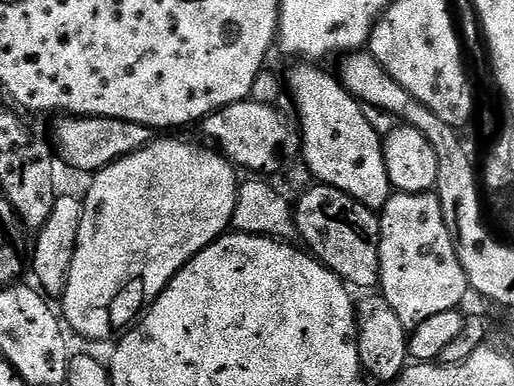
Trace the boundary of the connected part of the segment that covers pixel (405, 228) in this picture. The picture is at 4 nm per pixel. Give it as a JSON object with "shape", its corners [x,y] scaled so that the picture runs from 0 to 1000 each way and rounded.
{"shape":[[[772,497],[757,510],[739,541],[741,624],[737,679],[741,681],[739,764],[776,813],[790,855],[831,834],[844,813],[862,803],[895,801],[905,764],[914,764],[912,723],[893,679],[893,658],[881,635],[870,575],[862,565],[862,534],[842,497],[792,503]]]}

